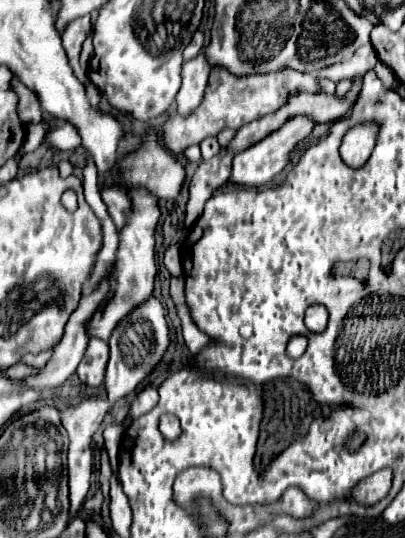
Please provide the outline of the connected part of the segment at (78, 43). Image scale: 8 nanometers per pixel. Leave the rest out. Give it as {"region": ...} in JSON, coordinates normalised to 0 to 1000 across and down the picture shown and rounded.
{"region":[[[202,30],[202,33],[188,33],[178,37],[163,56],[153,59],[153,82],[158,82],[158,93],[168,100],[168,112],[173,112],[173,123],[183,130],[183,138],[212,152],[217,141],[212,134],[202,134],[198,119],[193,119],[193,108],[198,108],[198,89],[202,89],[202,78],[227,63],[227,41],[222,41],[222,30]]]}

